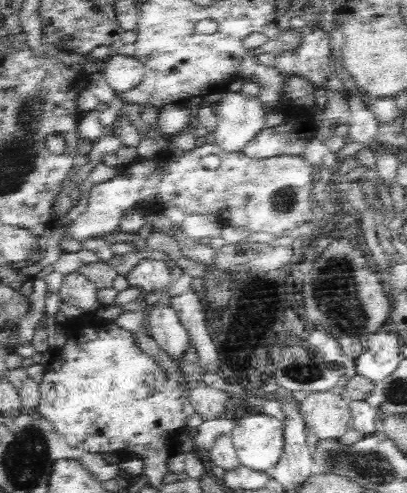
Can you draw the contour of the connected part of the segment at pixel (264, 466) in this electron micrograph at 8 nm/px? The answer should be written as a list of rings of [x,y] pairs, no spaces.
[[[254,412],[240,419],[231,433],[240,465],[272,474],[284,451],[283,431],[276,417]]]

